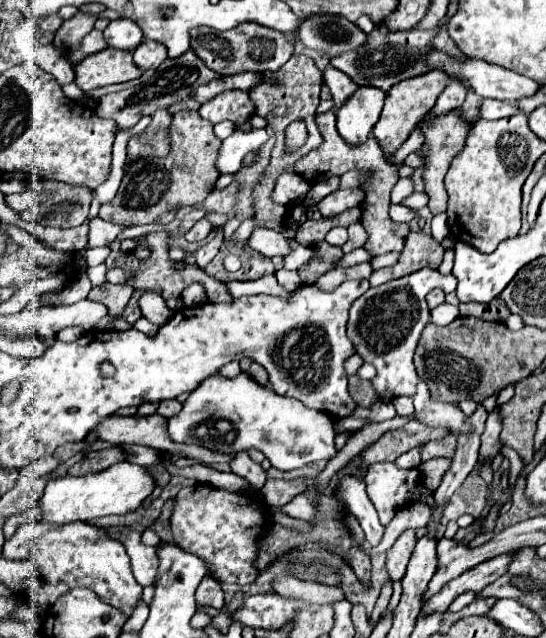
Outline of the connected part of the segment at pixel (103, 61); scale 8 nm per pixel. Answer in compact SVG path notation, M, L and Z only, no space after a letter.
M103 49L75 65L75 83L83 91L99 89L113 83L125 83L141 77L141 69L133 63L131 51Z

